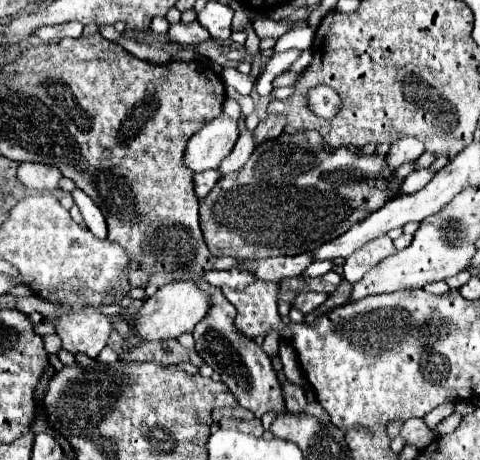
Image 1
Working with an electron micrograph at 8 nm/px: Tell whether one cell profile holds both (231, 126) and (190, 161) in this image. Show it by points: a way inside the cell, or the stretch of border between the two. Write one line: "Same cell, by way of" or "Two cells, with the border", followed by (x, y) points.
Same cell, by way of (206, 136)

